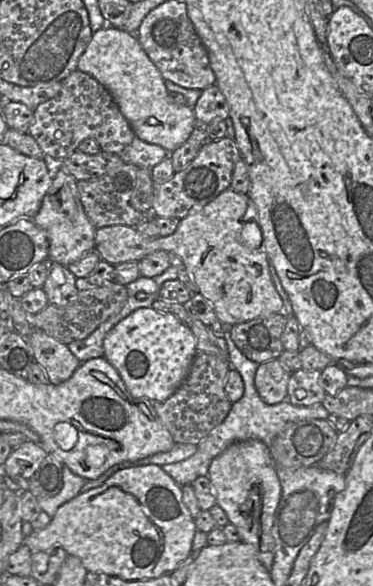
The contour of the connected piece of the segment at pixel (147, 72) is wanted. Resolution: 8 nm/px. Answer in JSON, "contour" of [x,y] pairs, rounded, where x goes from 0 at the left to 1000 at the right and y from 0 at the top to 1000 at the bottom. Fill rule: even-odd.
{"contour":[[[282,43],[249,56],[209,102],[206,118],[247,128],[298,159],[373,237],[426,247],[458,261],[509,234],[525,208],[517,184],[480,179],[453,166],[442,135],[362,56]]]}

